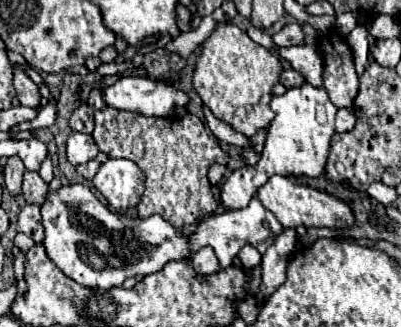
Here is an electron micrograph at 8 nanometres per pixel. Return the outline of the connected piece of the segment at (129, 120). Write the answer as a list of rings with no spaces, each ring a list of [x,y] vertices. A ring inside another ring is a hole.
[[[105,107],[97,117],[94,114],[92,136],[99,151],[105,151],[109,157],[131,159],[145,173],[145,193],[137,205],[141,219],[159,213],[175,227],[189,227],[217,209],[219,203],[209,189],[207,169],[211,163],[227,165],[229,157],[219,143],[207,135],[205,125],[197,115],[187,113],[183,119],[155,119]],[[199,195],[201,203],[191,203]]]

